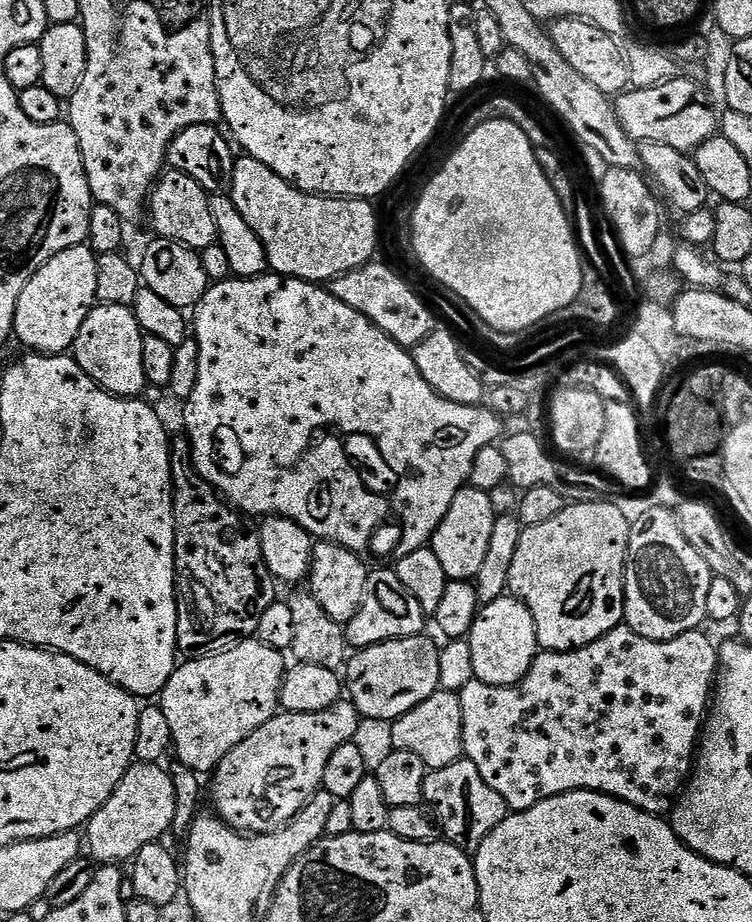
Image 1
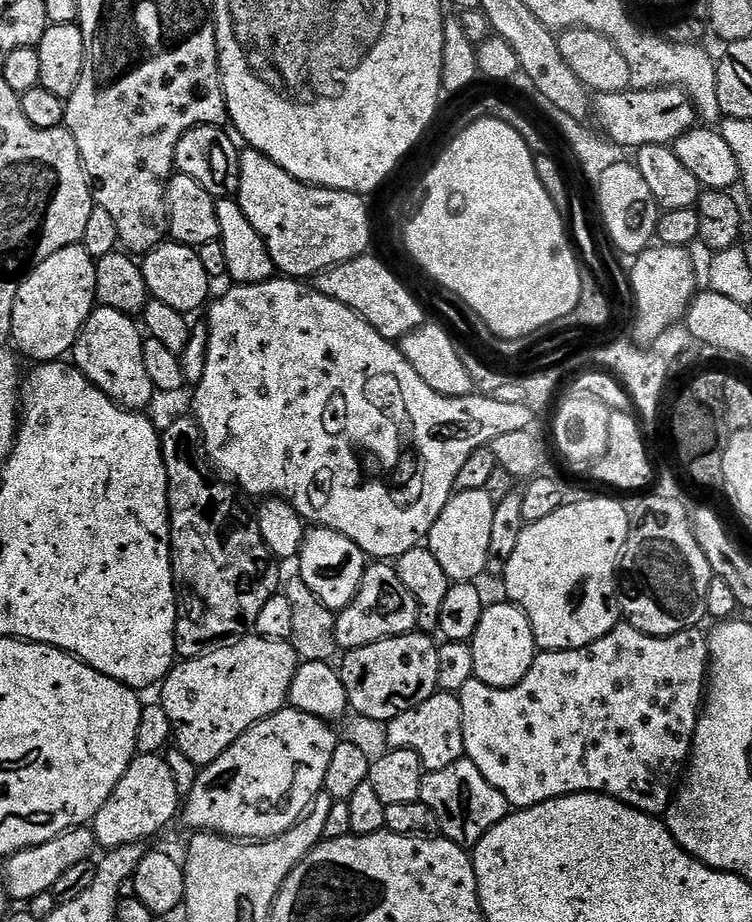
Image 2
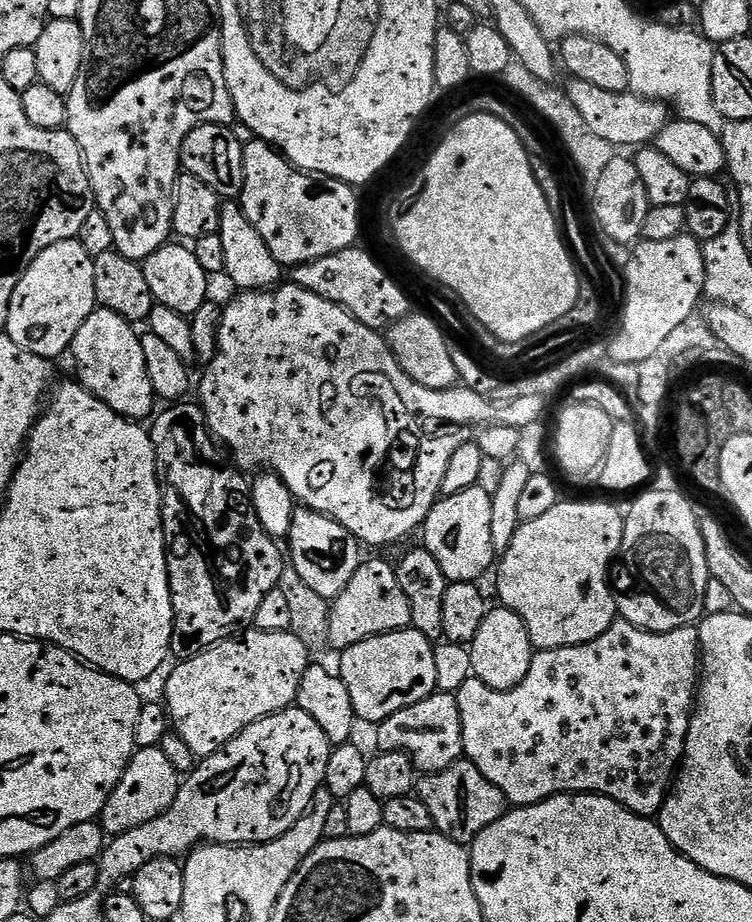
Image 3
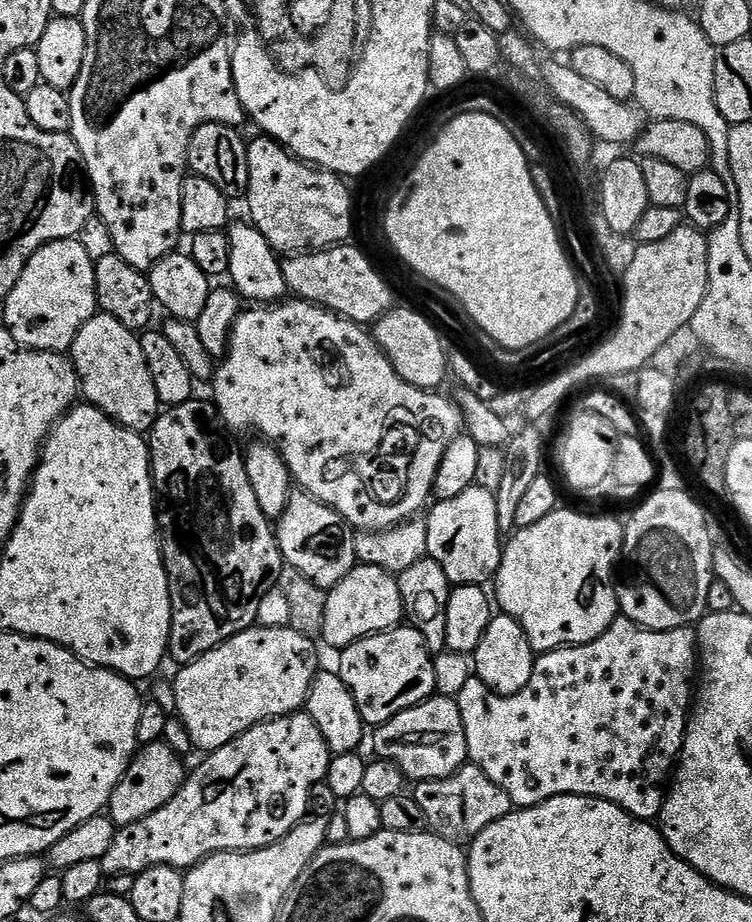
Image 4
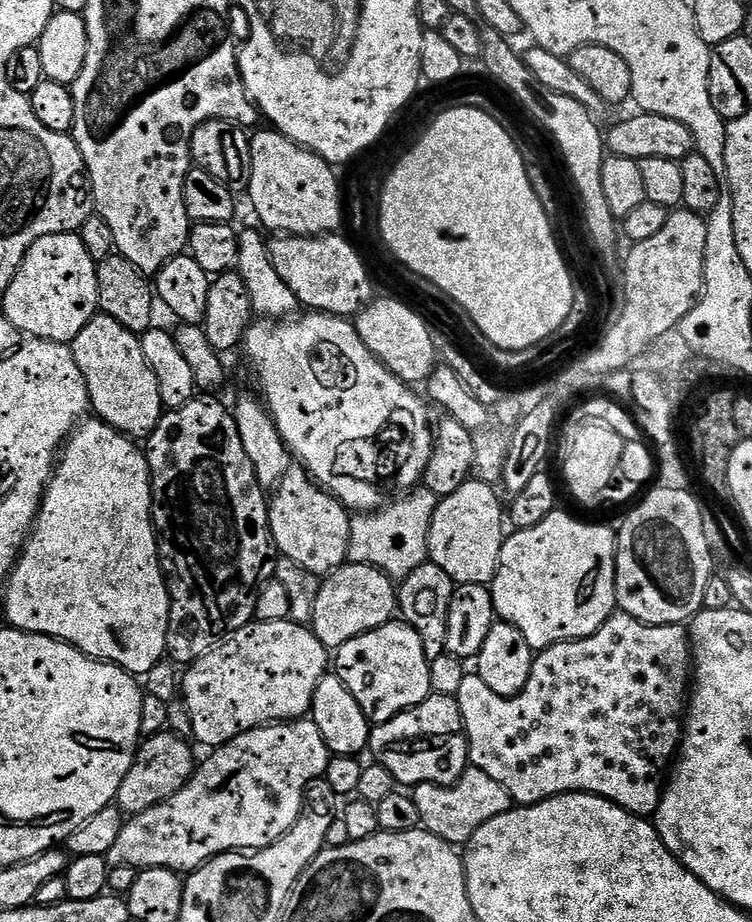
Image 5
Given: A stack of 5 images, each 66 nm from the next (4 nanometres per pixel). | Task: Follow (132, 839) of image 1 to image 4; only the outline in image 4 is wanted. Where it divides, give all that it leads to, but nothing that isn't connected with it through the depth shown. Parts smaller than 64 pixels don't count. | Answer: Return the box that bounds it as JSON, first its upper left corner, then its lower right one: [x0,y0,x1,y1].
[107,742,186,828]

